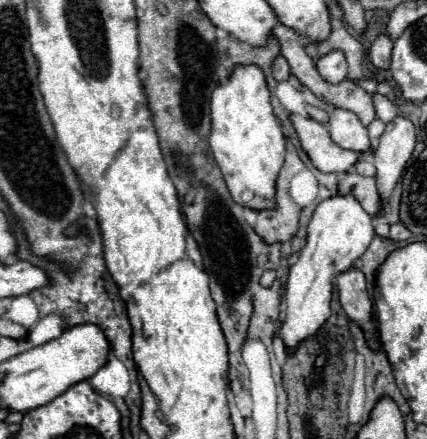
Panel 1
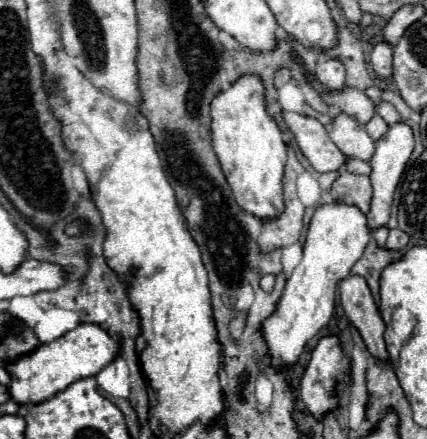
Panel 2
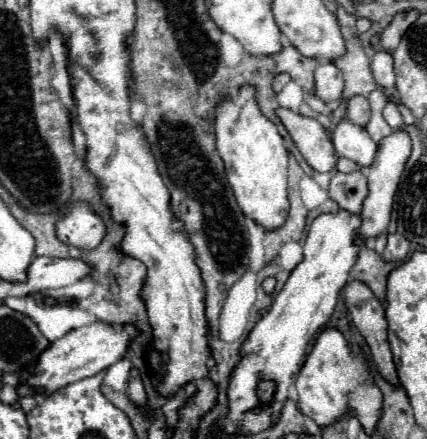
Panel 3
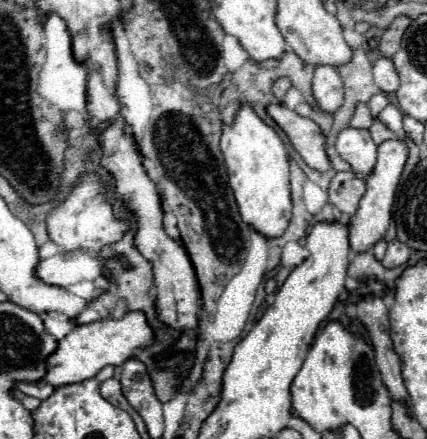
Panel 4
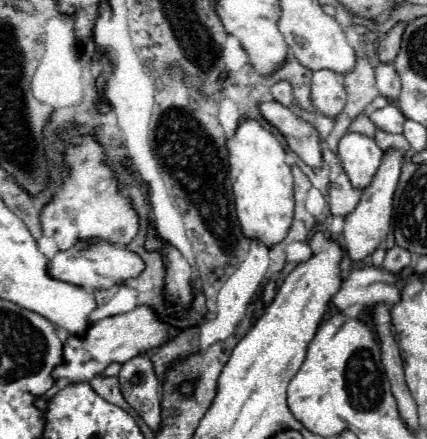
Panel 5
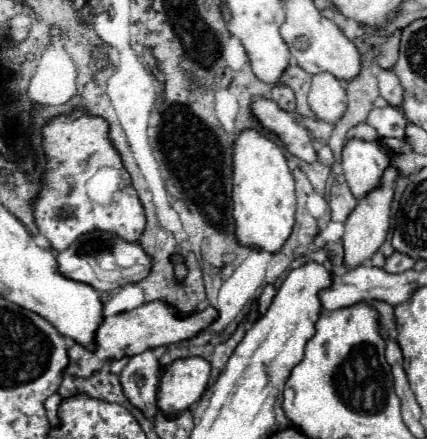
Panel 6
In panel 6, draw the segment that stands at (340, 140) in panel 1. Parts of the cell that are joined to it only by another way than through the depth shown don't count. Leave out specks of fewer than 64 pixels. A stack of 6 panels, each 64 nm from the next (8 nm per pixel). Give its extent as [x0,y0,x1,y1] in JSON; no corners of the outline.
[342,140,390,200]

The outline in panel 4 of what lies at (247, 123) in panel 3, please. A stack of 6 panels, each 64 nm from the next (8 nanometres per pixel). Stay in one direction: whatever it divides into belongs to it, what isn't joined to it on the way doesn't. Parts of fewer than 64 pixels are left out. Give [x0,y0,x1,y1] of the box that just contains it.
[220,106,292,238]

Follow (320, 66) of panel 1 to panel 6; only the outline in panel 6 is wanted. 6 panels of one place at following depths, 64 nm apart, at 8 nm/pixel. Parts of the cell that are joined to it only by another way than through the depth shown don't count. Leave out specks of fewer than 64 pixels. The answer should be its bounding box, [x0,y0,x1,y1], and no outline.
[308,72,346,124]

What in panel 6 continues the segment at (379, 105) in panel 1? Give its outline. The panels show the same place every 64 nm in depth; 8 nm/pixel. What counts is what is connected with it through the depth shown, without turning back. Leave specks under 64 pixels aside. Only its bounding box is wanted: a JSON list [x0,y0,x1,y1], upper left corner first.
[366,106,408,138]

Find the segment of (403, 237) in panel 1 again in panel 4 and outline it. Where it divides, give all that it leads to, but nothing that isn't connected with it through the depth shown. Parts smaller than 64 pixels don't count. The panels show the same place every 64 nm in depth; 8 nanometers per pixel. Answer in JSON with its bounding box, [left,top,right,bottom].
[382,240,410,268]

